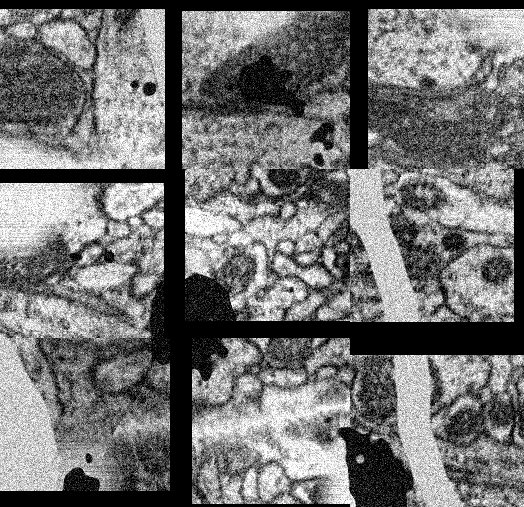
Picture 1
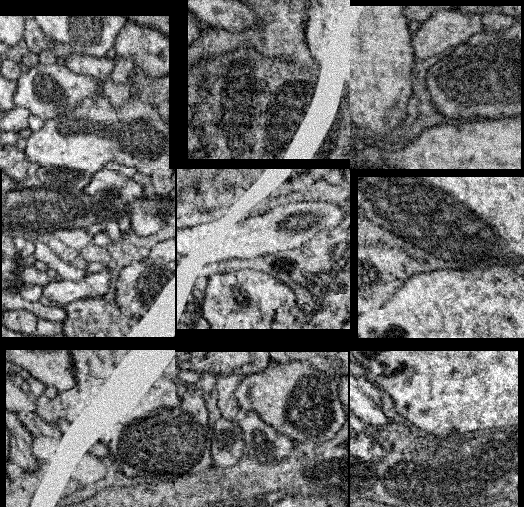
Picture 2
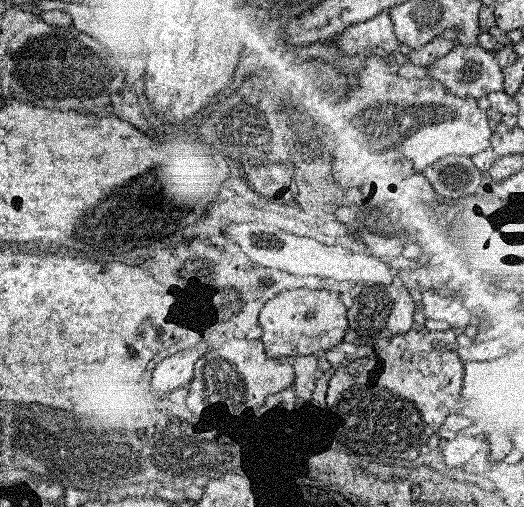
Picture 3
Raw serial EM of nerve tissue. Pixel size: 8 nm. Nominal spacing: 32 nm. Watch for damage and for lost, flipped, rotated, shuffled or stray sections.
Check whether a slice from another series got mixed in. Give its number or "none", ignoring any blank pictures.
none

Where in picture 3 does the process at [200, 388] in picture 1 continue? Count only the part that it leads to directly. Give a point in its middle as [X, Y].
[377, 32]

